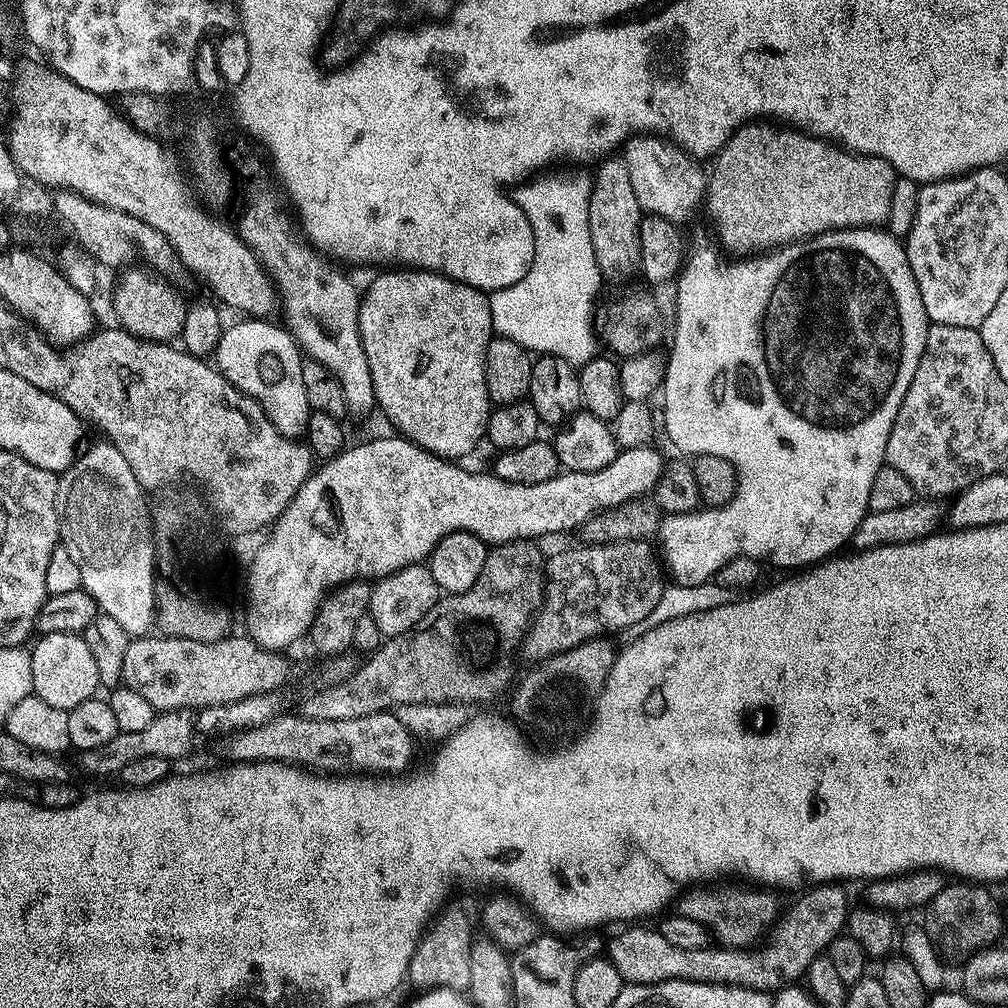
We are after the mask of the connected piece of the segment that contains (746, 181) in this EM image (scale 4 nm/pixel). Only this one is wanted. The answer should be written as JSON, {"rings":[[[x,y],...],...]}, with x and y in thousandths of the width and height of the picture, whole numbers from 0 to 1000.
{"rings":[[[743,121],[731,127],[705,163],[706,171],[704,167],[700,175],[696,202],[699,207],[702,205],[702,214],[715,244],[731,250],[734,256],[745,255],[755,248],[773,248],[831,226],[880,223],[883,196],[887,196],[891,178],[887,165],[875,157],[851,155],[820,139],[813,139],[811,135],[762,121]]]}

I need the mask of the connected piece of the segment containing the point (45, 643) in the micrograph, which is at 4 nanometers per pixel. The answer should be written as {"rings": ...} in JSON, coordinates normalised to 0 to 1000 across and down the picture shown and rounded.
{"rings":[[[43,628],[36,640],[31,640],[32,685],[42,696],[59,702],[72,702],[92,693],[99,683],[97,661],[79,629]]]}

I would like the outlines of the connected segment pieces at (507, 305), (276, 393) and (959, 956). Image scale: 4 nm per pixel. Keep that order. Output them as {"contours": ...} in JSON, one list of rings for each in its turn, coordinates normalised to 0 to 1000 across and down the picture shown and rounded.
{"contours":[[[[563,175],[561,179],[536,178],[540,177],[521,181],[511,188],[511,205],[520,209],[524,226],[528,229],[528,263],[517,278],[509,277],[484,294],[488,324],[492,333],[514,339],[514,343],[523,345],[525,350],[562,355],[562,359],[574,363],[585,359],[593,351],[593,325],[587,322],[587,316],[591,313],[591,293],[595,290],[597,275],[589,256],[589,240],[585,240],[583,209],[587,179],[579,175]]],[[[242,315],[239,321],[227,320],[222,326],[212,350],[213,364],[237,389],[243,389],[260,403],[279,431],[298,435],[306,428],[306,416],[311,408],[304,399],[300,380],[302,357],[294,336],[277,320],[269,321],[266,315]]],[[[940,875],[937,881],[916,902],[915,920],[924,931],[926,938],[934,949],[941,953],[959,953],[976,940],[983,940],[989,936],[996,913],[992,910],[992,901],[979,880],[967,875]]]]}

